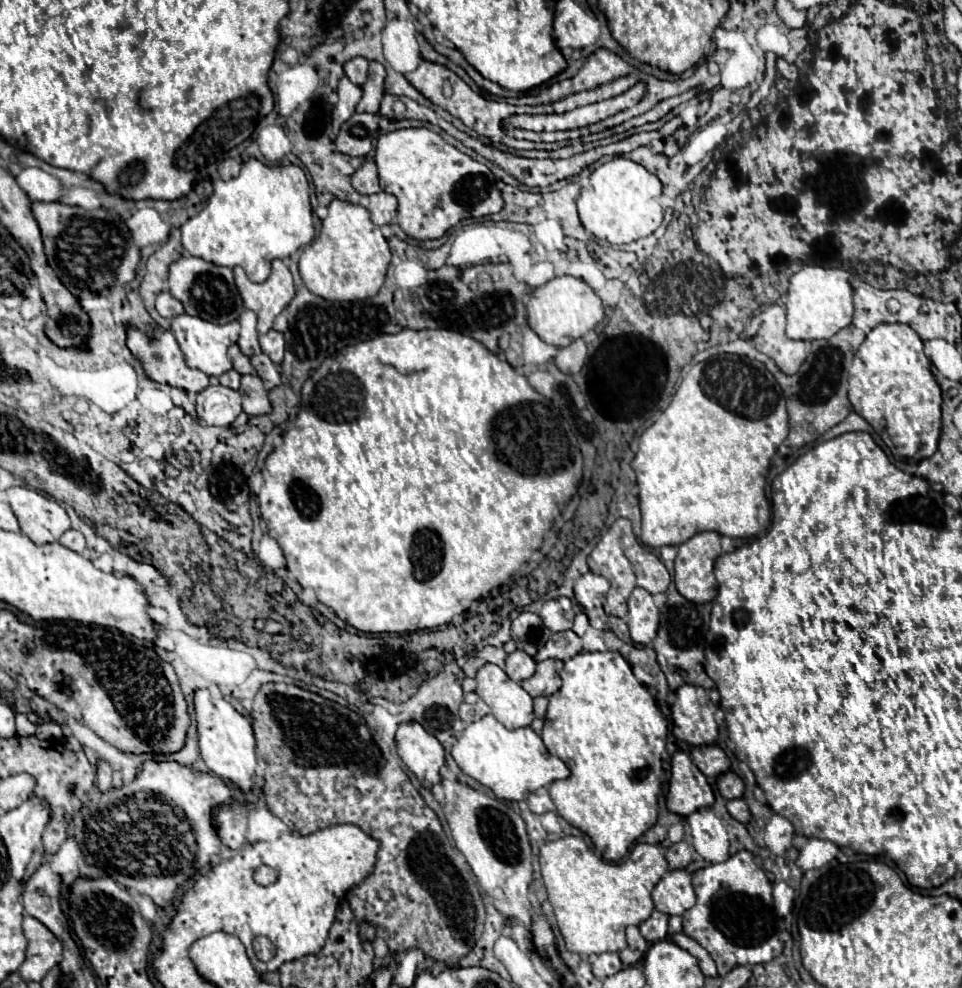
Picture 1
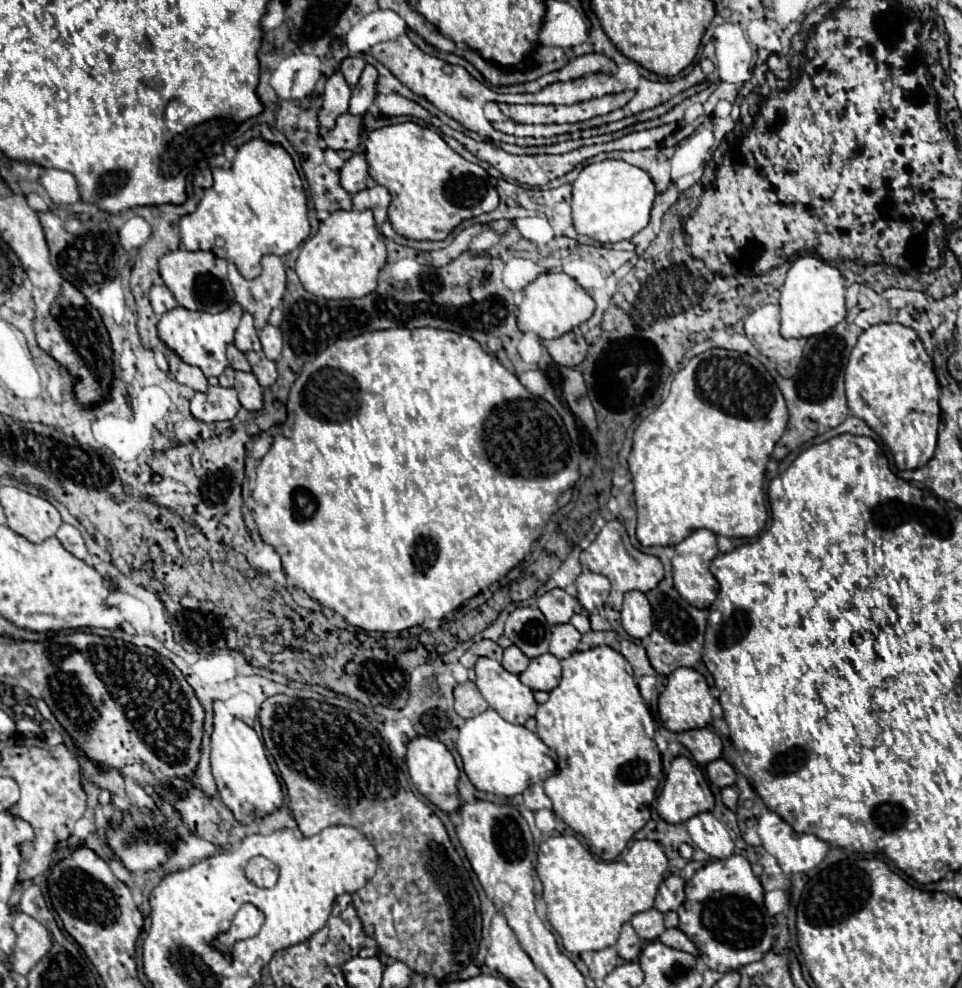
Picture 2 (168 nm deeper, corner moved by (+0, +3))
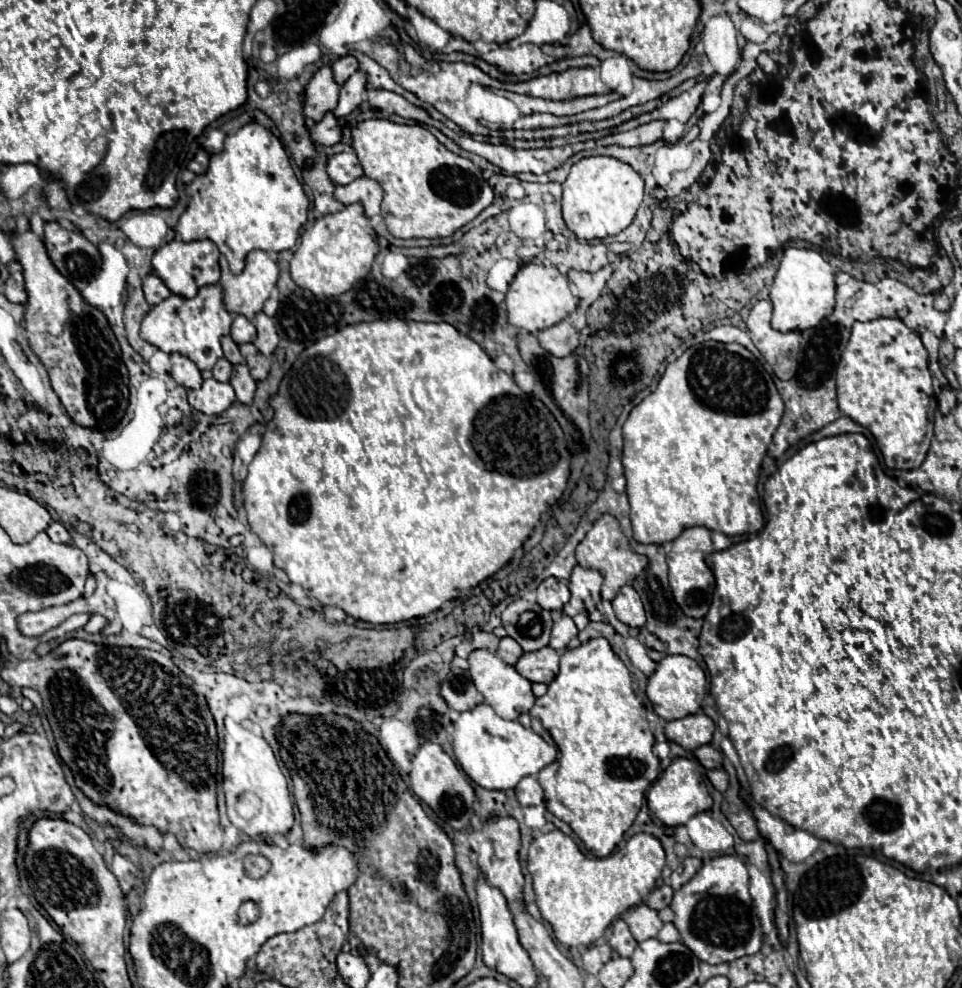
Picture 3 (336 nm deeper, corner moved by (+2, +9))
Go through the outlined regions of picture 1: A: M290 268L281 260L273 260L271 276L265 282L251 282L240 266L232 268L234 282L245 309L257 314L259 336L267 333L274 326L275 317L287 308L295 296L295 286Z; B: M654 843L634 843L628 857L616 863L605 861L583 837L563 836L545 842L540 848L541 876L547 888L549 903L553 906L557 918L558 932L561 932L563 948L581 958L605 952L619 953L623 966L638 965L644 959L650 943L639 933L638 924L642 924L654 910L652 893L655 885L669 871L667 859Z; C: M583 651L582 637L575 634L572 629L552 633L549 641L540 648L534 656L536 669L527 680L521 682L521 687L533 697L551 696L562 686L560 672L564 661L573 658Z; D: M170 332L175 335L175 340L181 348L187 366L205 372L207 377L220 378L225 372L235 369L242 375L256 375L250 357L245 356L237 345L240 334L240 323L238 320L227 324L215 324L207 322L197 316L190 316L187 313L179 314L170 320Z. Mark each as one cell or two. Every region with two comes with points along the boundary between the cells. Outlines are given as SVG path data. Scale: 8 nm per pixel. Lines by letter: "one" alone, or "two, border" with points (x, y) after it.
A: one
B: two, border (637, 926), (631, 924), (625, 930), (626, 945), (617, 952)
C: two, border (536, 661), (547, 658), (561, 659), (563, 661)
D: two, border (236, 343), (226, 352), (233, 368)

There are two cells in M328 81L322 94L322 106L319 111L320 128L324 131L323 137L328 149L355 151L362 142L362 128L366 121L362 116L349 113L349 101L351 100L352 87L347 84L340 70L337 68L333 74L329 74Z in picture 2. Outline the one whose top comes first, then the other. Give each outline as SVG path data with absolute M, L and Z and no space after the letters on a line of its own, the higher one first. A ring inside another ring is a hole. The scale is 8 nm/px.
M338 68L327 77L328 81L322 94L323 105L320 107L318 116L320 128L323 131L334 129L339 115L348 112L352 95L352 87L347 84Z
M345 113L339 115L334 129L323 133L328 149L355 151L362 142L362 128L366 121L362 116Z

